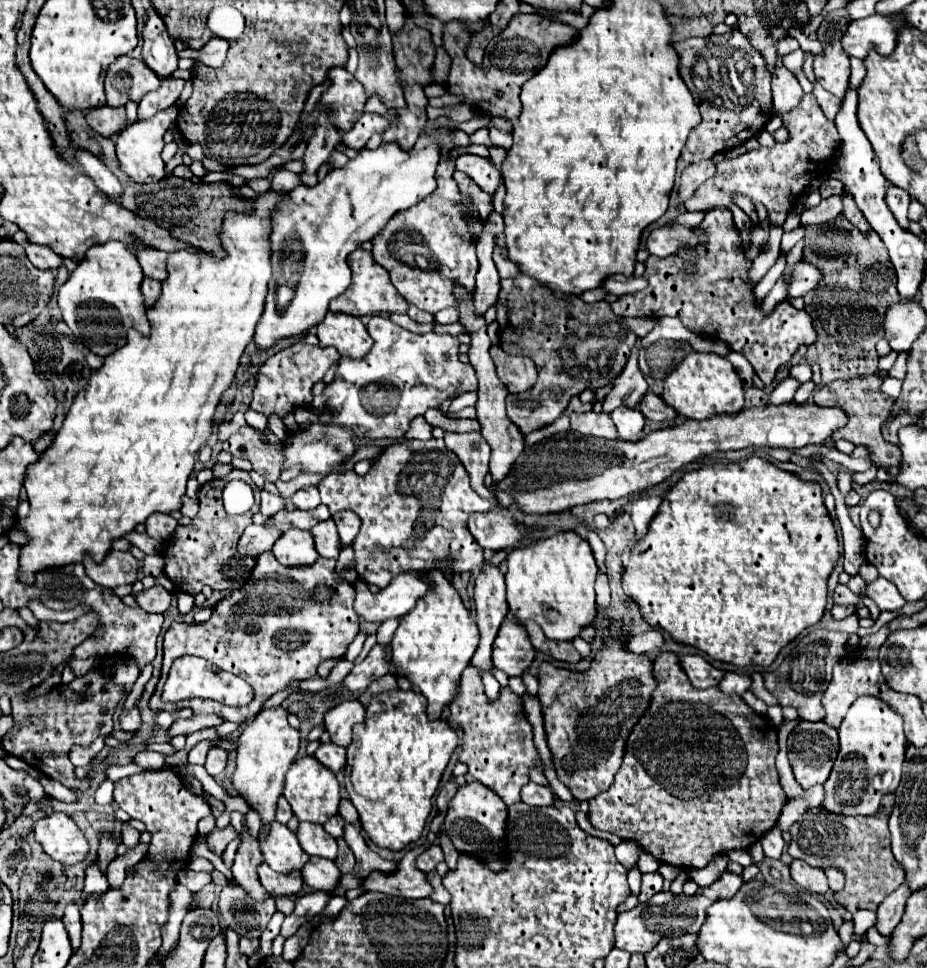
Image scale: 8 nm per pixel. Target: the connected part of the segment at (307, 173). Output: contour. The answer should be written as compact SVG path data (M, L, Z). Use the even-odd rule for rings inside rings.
M327 112L319 116L315 136L307 144L307 152L303 158L303 174L301 184L315 186L317 184L317 168L329 160L329 154L341 144L341 132L329 124Z

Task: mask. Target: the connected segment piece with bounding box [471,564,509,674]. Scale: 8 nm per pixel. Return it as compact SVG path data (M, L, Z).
M487 564L475 582L475 616L481 632L481 642L471 660L471 666L479 672L493 674L491 646L507 614L509 606L505 600L505 578L497 566Z

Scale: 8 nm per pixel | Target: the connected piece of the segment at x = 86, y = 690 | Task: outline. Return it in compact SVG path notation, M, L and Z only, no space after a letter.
M91 668L71 684L55 686L49 694L33 700L25 694L17 694L11 698L15 726L3 736L3 748L7 754L25 760L41 774L59 780L63 786L85 792L89 788L89 778L75 778L75 766L69 760L69 752L73 746L91 746L97 736L107 736L109 730L113 730L113 714L125 694L127 688L111 682L109 672L101 668Z

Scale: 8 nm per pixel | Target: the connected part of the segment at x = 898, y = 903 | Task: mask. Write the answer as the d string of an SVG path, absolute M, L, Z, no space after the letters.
M901 884L893 894L889 894L881 906L877 908L877 922L875 928L881 936L891 936L893 928L899 924L901 916L903 916L903 908L907 898L911 896L911 892L907 890L905 884Z

